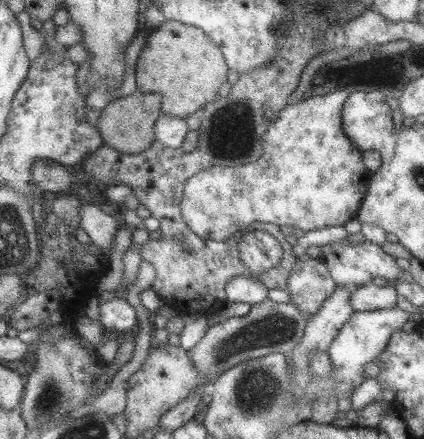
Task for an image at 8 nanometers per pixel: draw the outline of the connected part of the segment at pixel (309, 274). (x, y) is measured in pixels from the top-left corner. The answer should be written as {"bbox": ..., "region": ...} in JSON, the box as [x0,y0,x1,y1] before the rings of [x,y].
{"bbox":[286,255,336,317],"region":[[[304,255],[290,270],[286,290],[292,302],[290,304],[294,304],[300,314],[310,317],[336,289],[326,265]]]}

